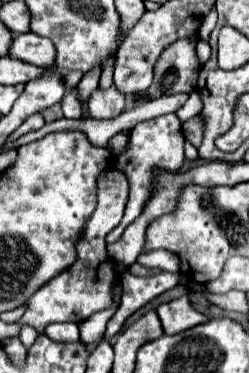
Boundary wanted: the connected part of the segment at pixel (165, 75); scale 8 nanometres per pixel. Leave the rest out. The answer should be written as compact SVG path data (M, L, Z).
M196 37L194 41L176 41L174 45L166 47L166 49L162 51L162 55L158 57L156 65L154 65L154 79L156 79L156 81L154 81L148 89L144 89L144 91L140 91L140 93L134 93L134 99L138 99L138 101L154 101L154 99L162 97L162 95L190 93L190 91L194 91L196 79L198 79L198 71L200 71L200 65L198 65L198 59L196 59L196 41L198 41L198 37Z

